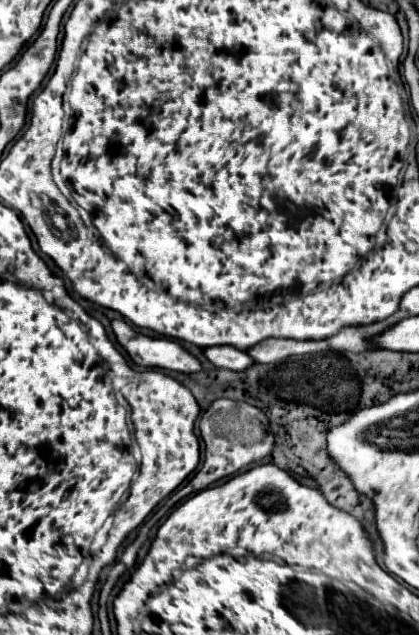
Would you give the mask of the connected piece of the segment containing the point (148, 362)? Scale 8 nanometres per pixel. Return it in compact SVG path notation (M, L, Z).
M114 319L112 329L118 343L128 351L131 360L142 367L160 367L178 373L198 373L202 363L177 340L153 338L137 331L124 319Z

